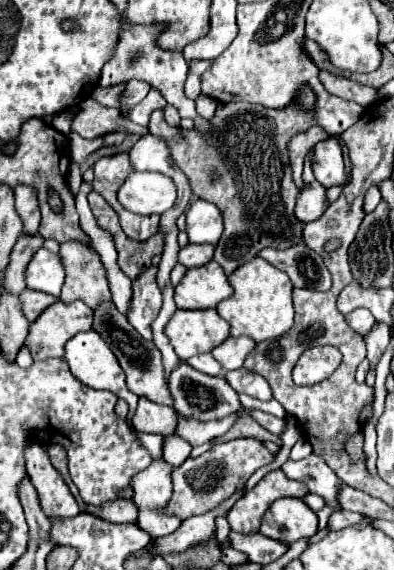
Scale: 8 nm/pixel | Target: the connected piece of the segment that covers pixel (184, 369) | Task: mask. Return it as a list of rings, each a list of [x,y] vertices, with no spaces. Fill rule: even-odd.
[[[180,362],[178,370],[172,372],[170,378],[170,392],[174,400],[174,408],[178,414],[188,416],[188,420],[200,420],[200,422],[210,422],[210,420],[222,420],[230,412],[238,412],[242,408],[240,398],[236,390],[222,378],[222,376],[208,376],[202,374],[188,364]]]

